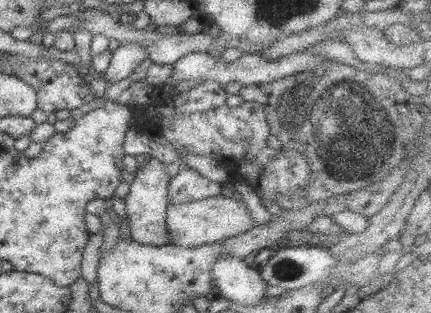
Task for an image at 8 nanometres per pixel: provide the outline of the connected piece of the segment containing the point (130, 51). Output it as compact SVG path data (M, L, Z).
M140 43L119 44L111 52L110 62L101 77L106 86L109 86L112 82L126 78L146 59L146 49Z

